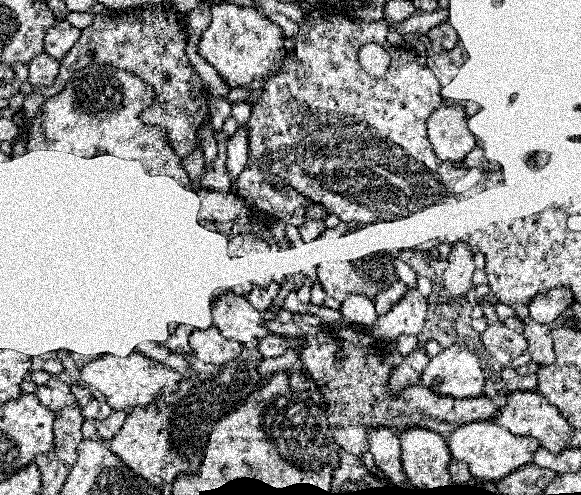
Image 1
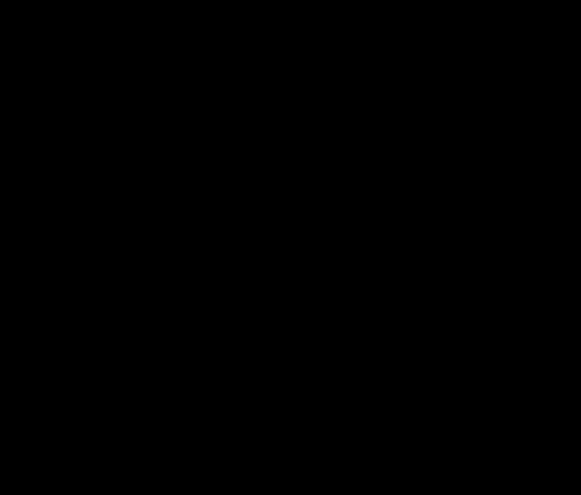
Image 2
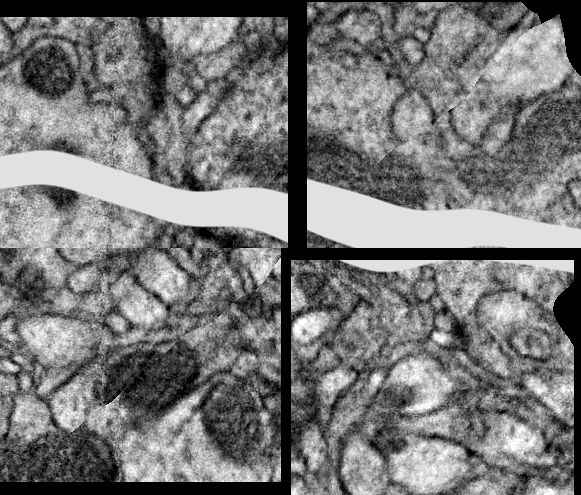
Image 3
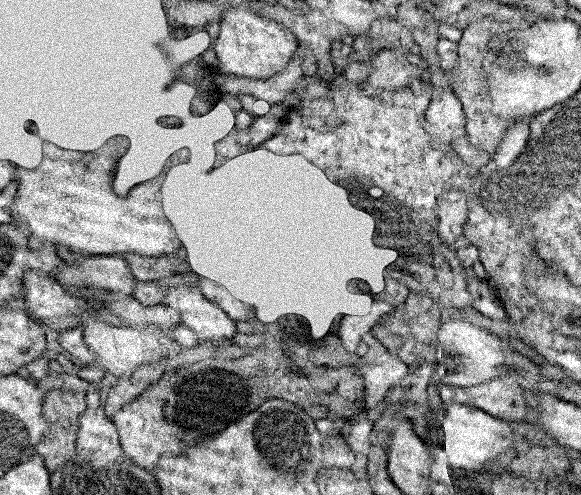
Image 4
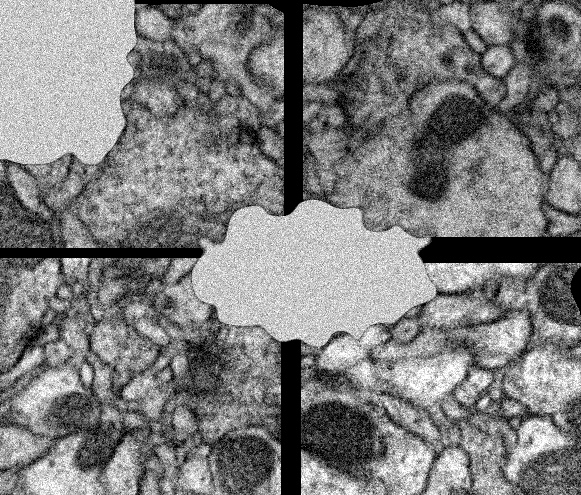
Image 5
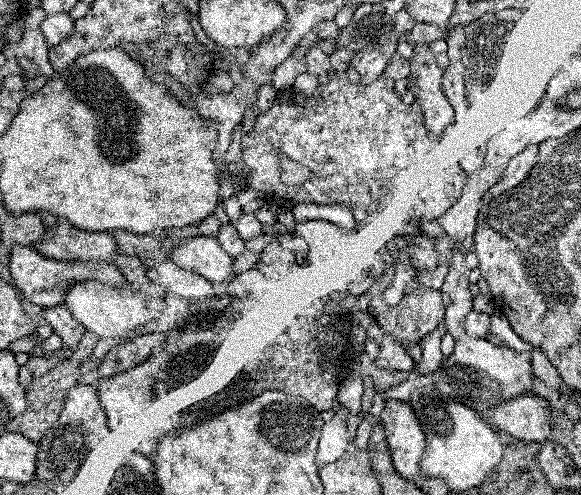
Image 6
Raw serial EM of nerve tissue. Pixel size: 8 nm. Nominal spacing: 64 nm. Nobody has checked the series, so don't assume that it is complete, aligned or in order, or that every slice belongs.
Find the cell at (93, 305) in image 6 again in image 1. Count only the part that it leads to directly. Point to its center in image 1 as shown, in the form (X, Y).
(132, 382)

